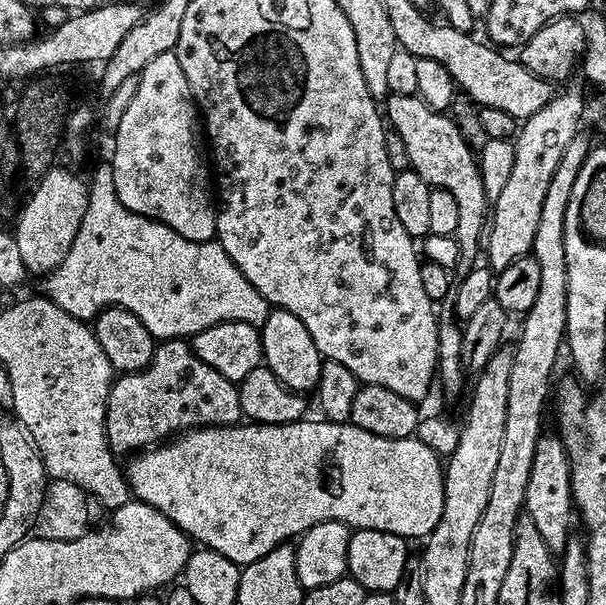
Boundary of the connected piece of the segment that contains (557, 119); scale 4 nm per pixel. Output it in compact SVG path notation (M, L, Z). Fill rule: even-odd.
M561 91L532 117L521 124L514 144L512 173L504 181L504 189L496 192L492 199L492 214L488 219L488 238L484 243L484 255L495 272L504 270L512 261L531 254L534 250L536 225L540 221L540 208L544 206L544 196L548 194L548 181L568 149L568 141L580 134L578 118L582 115L582 95L578 91Z

